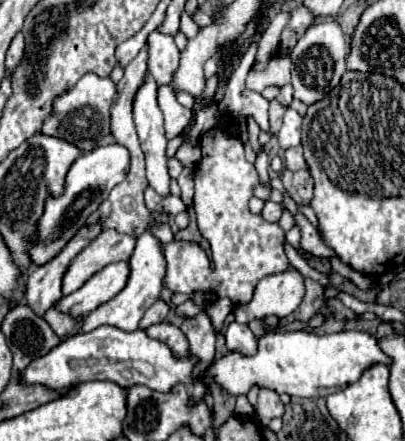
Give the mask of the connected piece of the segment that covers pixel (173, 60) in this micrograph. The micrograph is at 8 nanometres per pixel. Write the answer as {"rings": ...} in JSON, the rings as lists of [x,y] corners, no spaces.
{"rings":[[[154,30],[148,36],[148,44],[150,44],[148,72],[154,76],[156,84],[170,84],[180,64],[180,52],[174,44],[174,38]]]}

